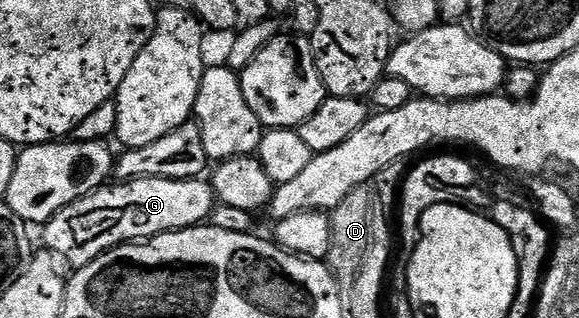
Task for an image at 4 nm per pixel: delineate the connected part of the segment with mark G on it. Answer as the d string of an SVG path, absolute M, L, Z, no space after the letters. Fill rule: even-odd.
M146 177L140 181L111 183L53 215L42 230L43 241L48 245L44 246L56 258L64 257L71 267L80 269L118 245L202 225L210 218L216 204L214 189L203 179L178 181Z

